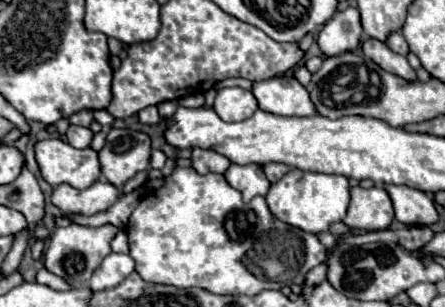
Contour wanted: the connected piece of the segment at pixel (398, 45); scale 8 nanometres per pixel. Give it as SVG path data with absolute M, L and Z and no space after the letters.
M393 33L393 35L389 35L389 39L387 39L387 45L395 51L395 53L399 53L399 55L409 55L409 45L407 45L407 41L405 41L405 37L401 35L401 33Z

